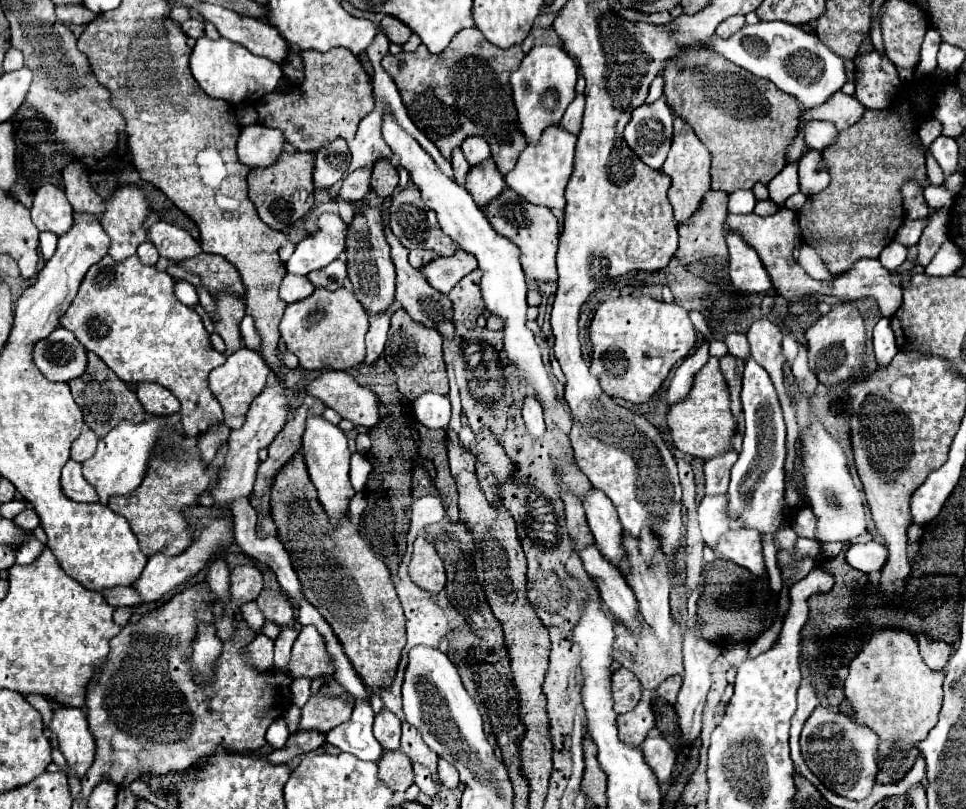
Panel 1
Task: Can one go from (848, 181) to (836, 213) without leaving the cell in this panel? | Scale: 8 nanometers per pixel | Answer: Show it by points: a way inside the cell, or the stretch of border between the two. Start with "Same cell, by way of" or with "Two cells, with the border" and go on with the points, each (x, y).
Same cell, by way of (847, 199)

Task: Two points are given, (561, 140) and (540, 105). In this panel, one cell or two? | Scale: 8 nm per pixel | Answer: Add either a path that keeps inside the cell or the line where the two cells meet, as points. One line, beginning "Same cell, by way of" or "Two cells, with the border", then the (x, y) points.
Two cells, with the border (528, 144), (537, 144), (540, 141), (540, 136), (549, 127), (552, 127), (553, 125), (559, 125)

